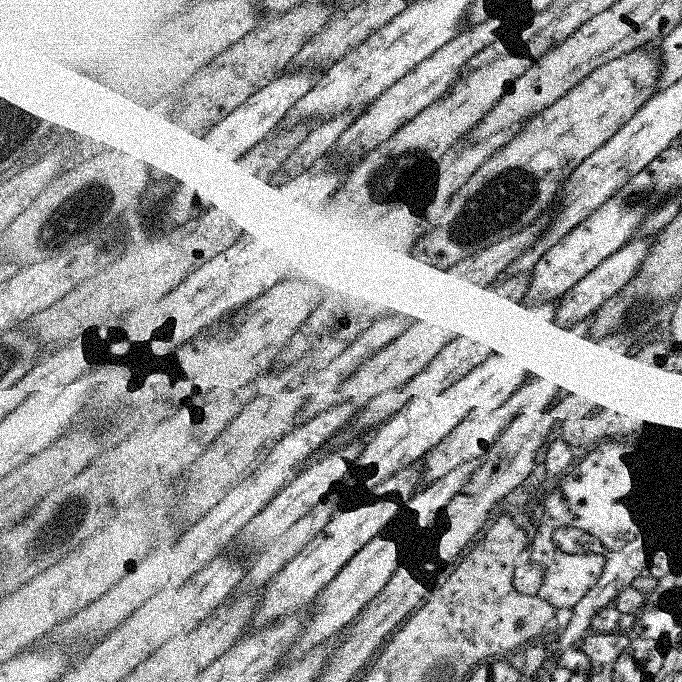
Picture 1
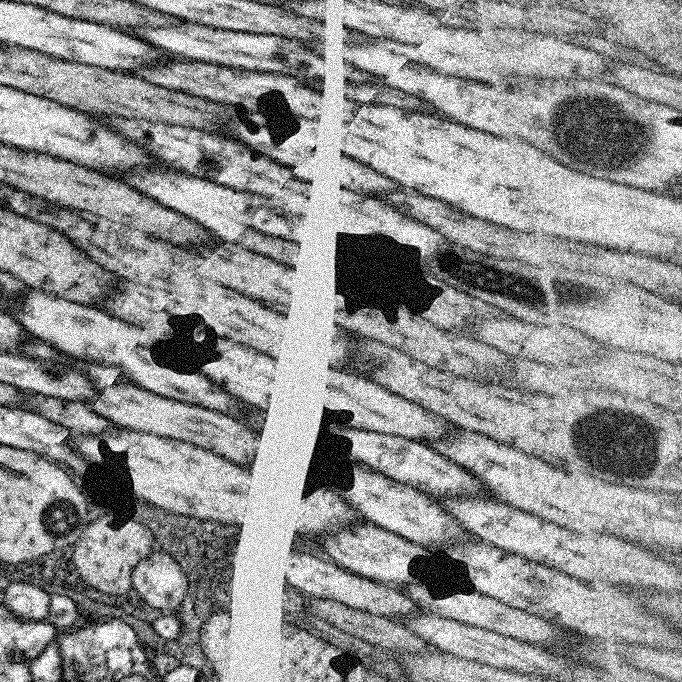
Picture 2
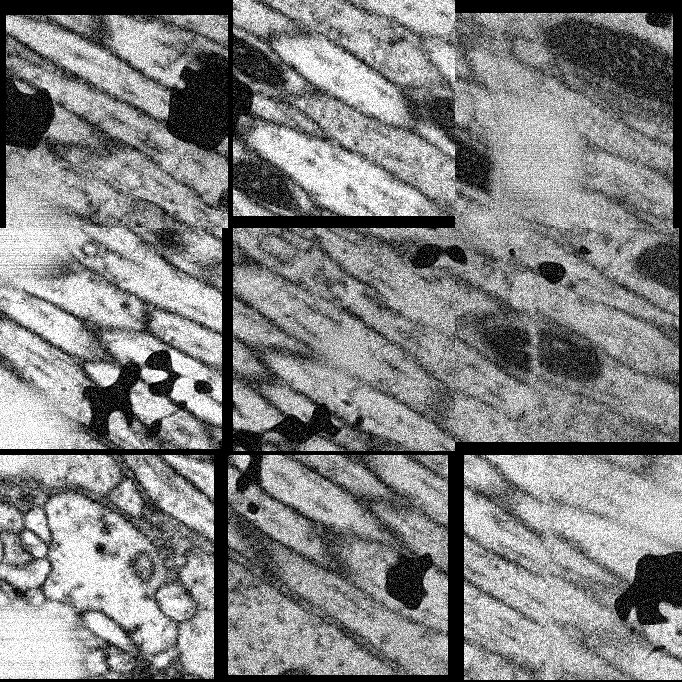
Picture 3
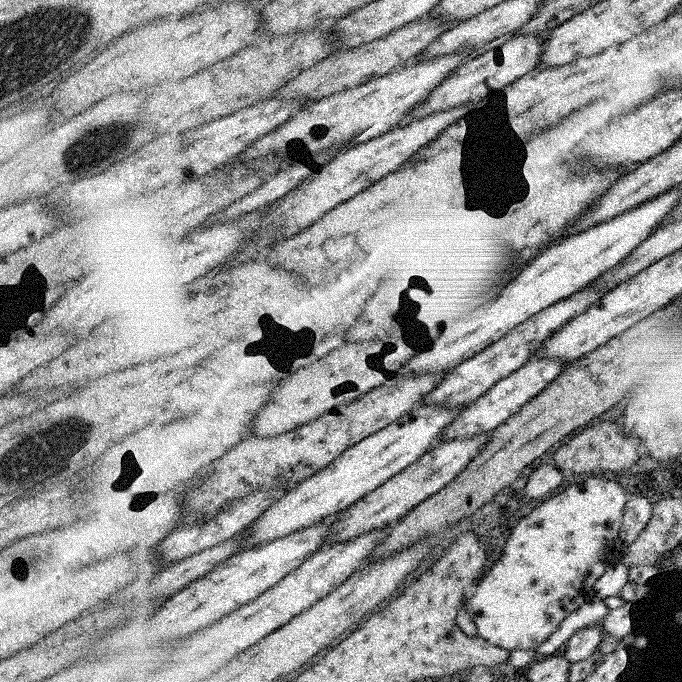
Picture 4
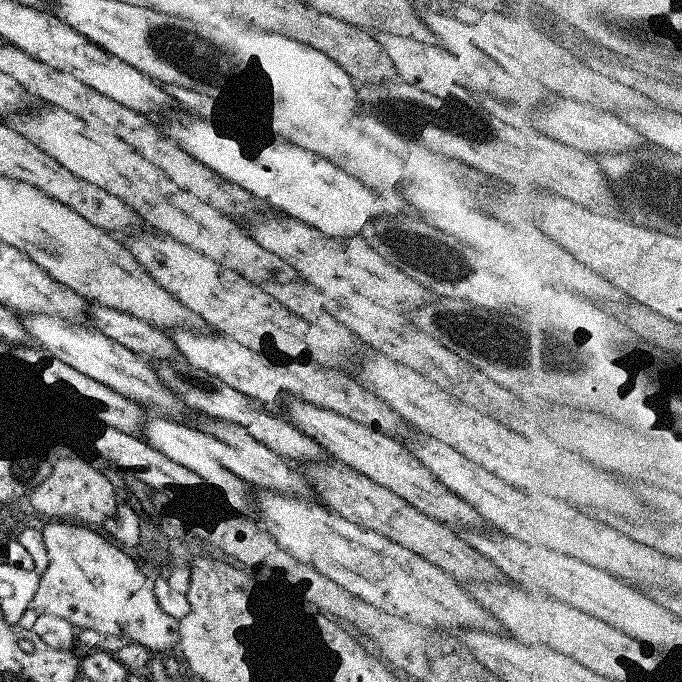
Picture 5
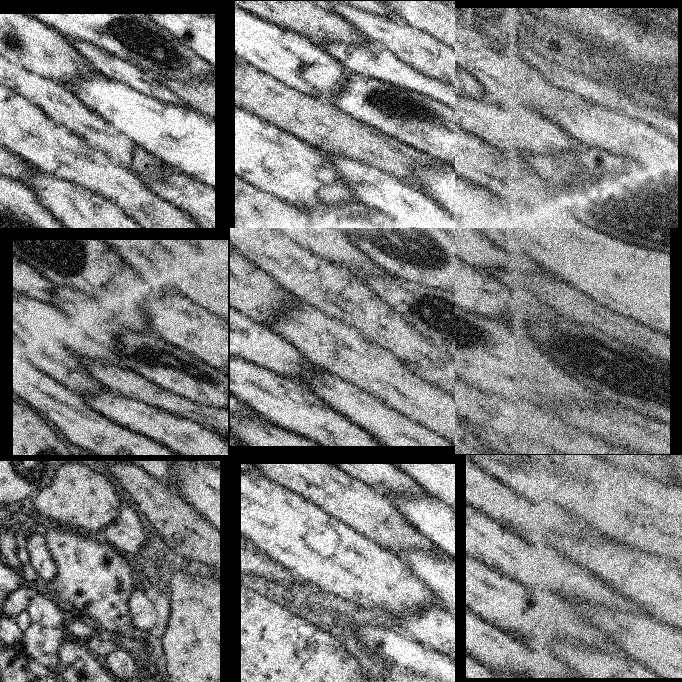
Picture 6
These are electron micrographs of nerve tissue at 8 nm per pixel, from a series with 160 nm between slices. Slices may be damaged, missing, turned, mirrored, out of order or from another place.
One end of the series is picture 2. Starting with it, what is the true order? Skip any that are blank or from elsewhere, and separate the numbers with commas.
2, 6, 5, 3, 1, 4

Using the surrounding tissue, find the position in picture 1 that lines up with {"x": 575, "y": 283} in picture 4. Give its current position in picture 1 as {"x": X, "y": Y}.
{"x": 592, "y": 205}

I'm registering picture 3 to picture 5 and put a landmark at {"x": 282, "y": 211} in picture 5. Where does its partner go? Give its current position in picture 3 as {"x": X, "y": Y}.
{"x": 272, "y": 180}

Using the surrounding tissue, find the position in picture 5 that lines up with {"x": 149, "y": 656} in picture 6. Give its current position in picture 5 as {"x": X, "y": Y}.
{"x": 162, "y": 649}

